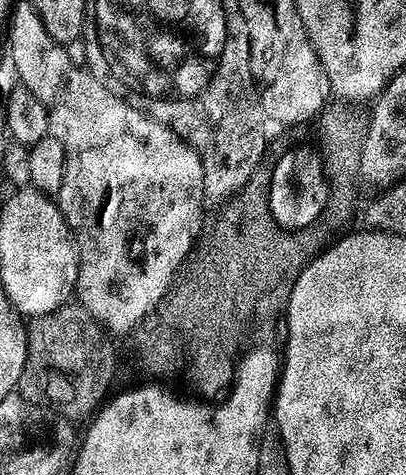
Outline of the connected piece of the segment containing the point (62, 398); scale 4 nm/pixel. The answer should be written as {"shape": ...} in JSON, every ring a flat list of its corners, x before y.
{"shape":[[67,305,50,315,37,316,29,324,26,333,26,360,17,390,29,403,46,407,57,415,63,415,65,419,79,421,85,415,93,416,107,398,106,390,109,389,110,382,114,379,114,370,118,367,118,355,114,352,114,343,110,339,113,339,111,332,81,305]]}

